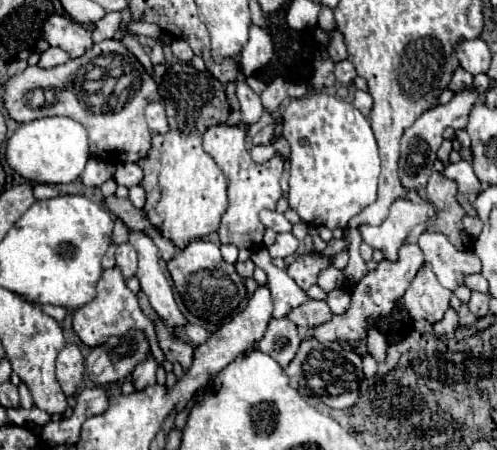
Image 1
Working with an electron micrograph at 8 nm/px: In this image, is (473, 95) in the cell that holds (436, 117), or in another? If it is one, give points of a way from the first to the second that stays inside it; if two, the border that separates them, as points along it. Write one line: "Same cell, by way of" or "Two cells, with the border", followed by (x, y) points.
Same cell, by way of (453, 110)

